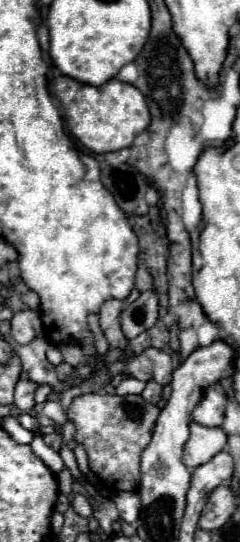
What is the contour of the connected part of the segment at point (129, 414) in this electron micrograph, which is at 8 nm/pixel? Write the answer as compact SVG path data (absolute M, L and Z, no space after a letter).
M87 393L73 399L67 409L69 421L75 425L75 443L83 445L89 459L89 469L115 491L137 491L139 487L139 461L143 449L149 445L159 407L145 403L141 395L99 395Z

